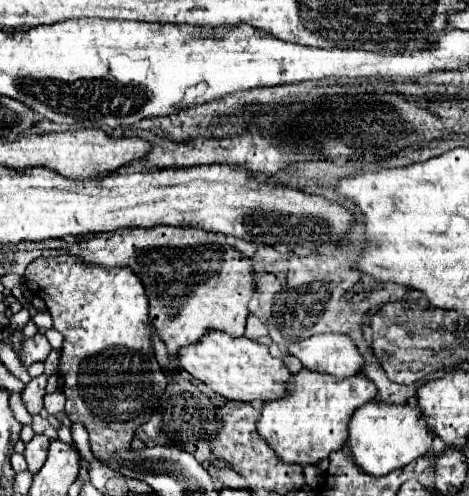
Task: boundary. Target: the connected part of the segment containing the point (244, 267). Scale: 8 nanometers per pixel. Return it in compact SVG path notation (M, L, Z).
M157 226L153 230L141 228L119 228L113 232L91 234L89 240L79 240L81 254L79 258L89 266L115 268L127 266L131 268L143 282L149 296L149 316L159 332L159 338L165 342L169 350L169 358L177 362L177 350L181 346L189 346L197 342L205 330L223 330L231 336L243 336L245 320L249 316L249 300L255 294L253 284L253 266L251 260L227 244L223 234L205 232L199 228L175 228L175 226Z

